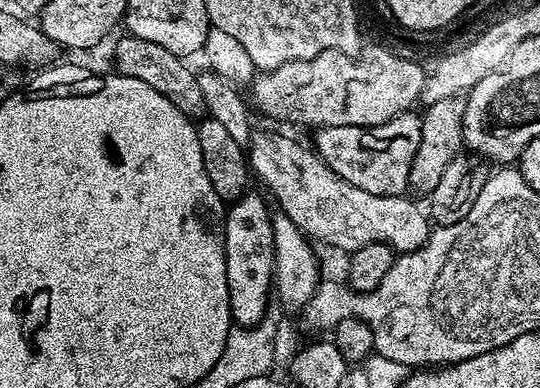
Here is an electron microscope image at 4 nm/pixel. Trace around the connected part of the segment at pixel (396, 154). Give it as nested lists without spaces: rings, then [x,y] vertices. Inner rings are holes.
[[[408,110],[373,127],[321,128],[314,133],[313,148],[328,168],[349,184],[375,195],[399,196],[409,186],[411,166],[407,164],[407,152],[411,152],[411,128],[420,121],[416,111]],[[399,132],[407,132],[407,136],[399,136]],[[403,140],[407,140],[407,144],[403,144]]]

